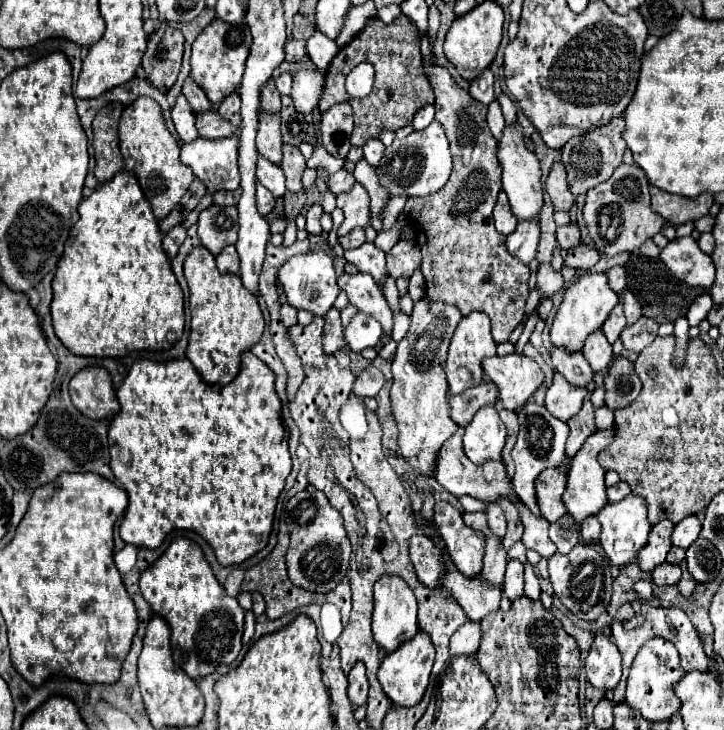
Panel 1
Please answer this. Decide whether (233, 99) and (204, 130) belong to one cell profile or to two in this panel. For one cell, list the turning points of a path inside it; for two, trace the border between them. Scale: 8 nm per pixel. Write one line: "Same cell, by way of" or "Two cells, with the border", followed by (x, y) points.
Two cells, with the border (215, 109), (223, 119), (239, 128)

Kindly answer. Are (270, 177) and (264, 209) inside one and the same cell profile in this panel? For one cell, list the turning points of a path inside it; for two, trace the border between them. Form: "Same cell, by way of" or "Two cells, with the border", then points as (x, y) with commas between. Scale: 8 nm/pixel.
Two cells, with the border (258, 182), (261, 182), (267, 189), (270, 189), (271, 193), (276, 198)

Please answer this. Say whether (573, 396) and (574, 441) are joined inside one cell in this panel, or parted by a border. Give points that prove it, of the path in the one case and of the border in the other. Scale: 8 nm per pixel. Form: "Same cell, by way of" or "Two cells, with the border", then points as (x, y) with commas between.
Two cells, with the border (567, 422), (571, 417), (574, 417), (581, 410), (581, 407), (585, 402), (585, 397), (587, 397), (587, 395), (589, 394)

